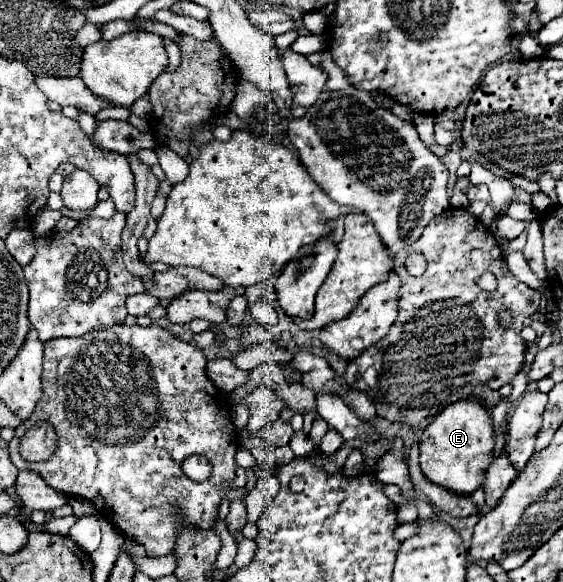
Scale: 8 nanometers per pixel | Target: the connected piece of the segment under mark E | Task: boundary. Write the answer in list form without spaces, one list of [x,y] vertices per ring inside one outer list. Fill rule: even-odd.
[[[468,396],[448,404],[434,420],[422,430],[420,436],[420,468],[424,476],[458,494],[472,494],[482,484],[482,472],[494,452],[494,426],[490,408],[480,404],[478,398]]]

